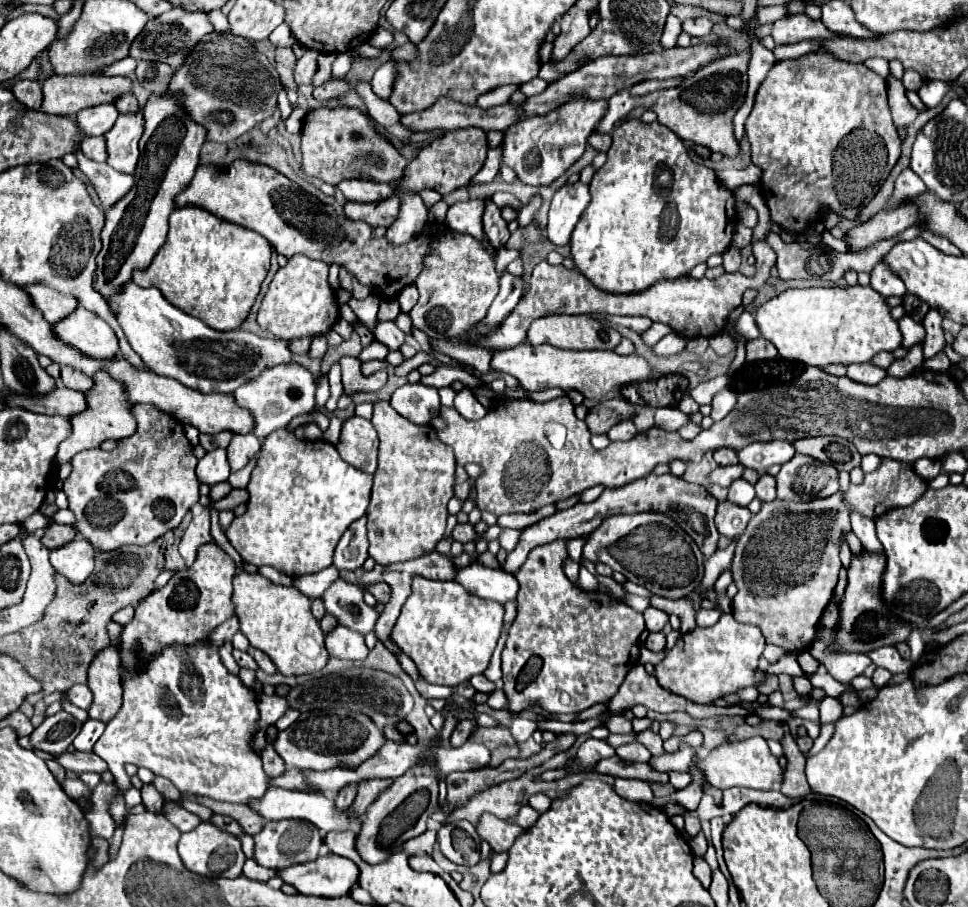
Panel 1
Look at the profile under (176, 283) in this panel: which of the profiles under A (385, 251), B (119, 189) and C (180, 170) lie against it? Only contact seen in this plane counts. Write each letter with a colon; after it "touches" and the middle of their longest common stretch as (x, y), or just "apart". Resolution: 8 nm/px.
A: touches (229, 222)
B: apart
C: touches (160, 248)

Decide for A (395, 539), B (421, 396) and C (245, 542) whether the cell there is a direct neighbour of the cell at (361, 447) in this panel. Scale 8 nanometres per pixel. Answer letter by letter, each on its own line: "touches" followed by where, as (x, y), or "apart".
A: touches (378, 445)
B: apart
C: touches (350, 464)

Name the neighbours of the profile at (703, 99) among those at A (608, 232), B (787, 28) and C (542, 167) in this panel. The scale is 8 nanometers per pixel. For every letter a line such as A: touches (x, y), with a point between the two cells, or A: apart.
A: touches (671, 130)
B: apart
C: touches (603, 115)

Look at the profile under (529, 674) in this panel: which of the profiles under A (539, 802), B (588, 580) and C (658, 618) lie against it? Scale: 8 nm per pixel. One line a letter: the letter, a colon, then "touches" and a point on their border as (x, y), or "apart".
A: apart
B: touches (584, 590)
C: touches (644, 620)

